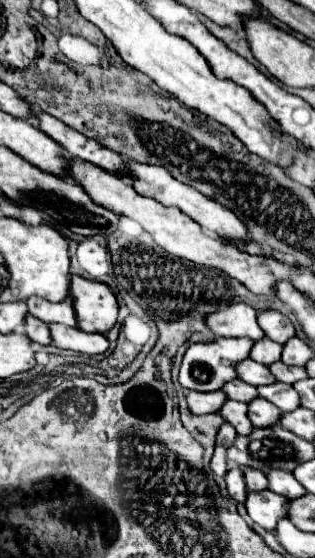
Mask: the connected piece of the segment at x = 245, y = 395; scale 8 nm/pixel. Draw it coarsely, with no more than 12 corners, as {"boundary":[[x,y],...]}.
{"boundary":[[230,380],[222,386],[228,398],[250,402],[258,396],[256,388]]}

